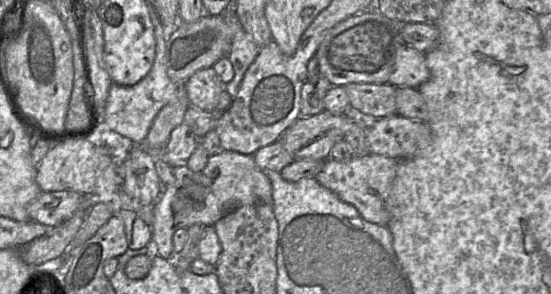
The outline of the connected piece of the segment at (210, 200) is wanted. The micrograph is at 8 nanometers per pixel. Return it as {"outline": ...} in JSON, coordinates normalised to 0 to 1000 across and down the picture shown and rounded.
{"outline":[[[399,510],[379,531],[367,582],[350,585],[339,565],[316,568],[314,595],[314,622],[298,629],[289,677],[278,697],[276,823],[283,837],[287,867],[298,881],[312,881],[312,813],[323,779],[339,779],[354,762],[388,769],[396,748],[434,704],[474,690],[492,701],[495,694],[492,616],[483,585],[466,568],[459,527]]]}

